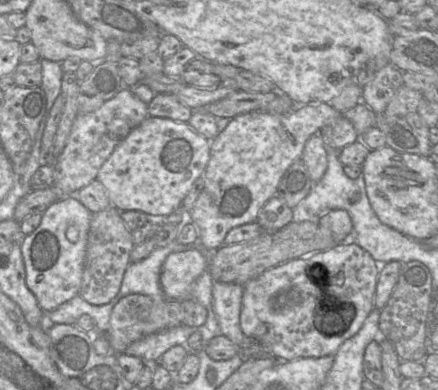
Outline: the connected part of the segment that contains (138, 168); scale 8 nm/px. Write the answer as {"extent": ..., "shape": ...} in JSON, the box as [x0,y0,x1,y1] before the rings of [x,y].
{"extent":[97,117,210,216],"shape":[[[147,117],[118,144],[97,174],[106,188],[112,207],[119,211],[137,210],[150,216],[168,216],[182,201],[196,179],[203,176],[210,158],[210,141],[186,122],[168,118]]]}

